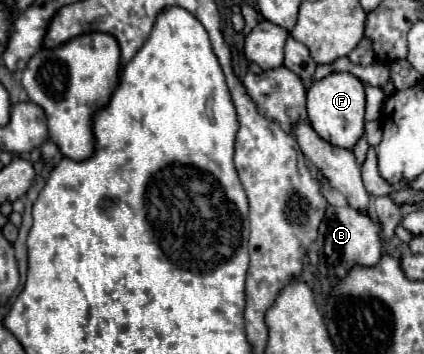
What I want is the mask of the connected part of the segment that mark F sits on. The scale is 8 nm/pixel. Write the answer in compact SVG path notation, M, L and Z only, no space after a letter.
M331 73L319 81L313 81L307 89L307 119L315 133L343 149L353 149L363 135L365 125L365 89L363 83L351 73Z

